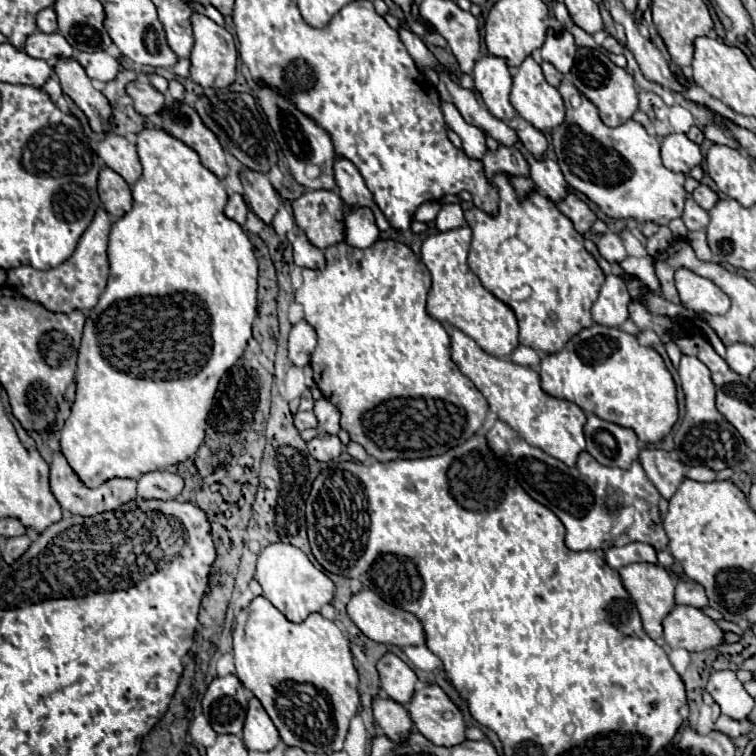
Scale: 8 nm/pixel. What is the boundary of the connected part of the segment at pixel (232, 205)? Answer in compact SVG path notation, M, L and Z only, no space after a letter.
M231 194L229 200L227 200L227 216L231 220L235 220L237 224L243 224L245 222L245 216L247 216L247 204L243 200L241 194Z

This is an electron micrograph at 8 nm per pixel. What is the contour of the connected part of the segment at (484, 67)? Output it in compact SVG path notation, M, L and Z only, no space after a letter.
M483 56L473 70L475 90L481 94L489 112L499 120L511 120L517 112L509 102L511 74L503 58Z

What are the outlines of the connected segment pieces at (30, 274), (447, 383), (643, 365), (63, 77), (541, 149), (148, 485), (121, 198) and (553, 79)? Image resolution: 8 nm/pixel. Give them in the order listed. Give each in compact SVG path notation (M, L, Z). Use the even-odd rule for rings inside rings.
M99 208L95 212L93 222L83 232L75 252L57 268L49 270L35 270L31 266L19 266L7 272L7 282L21 290L25 298L41 302L45 308L53 312L71 312L71 310L91 310L97 304L101 290L105 290L105 282L109 276L109 262L107 262L107 240L111 230L109 214Z
M377 240L373 246L365 250L357 250L345 242L337 242L329 248L325 248L325 260L327 268L325 270L307 270L303 268L303 284L295 290L295 302L303 306L303 318L307 324L317 334L317 348L311 356L311 368L313 368L313 380L323 392L327 400L331 400L339 410L341 410L341 428L349 432L351 442L359 442L369 456L373 456L379 462L389 462L395 458L427 458L427 456L437 456L445 454L445 450L451 450L453 446L459 446L461 442L469 440L485 422L487 416L487 400L483 394L475 388L475 384L461 374L457 364L451 360L451 350L449 350L449 334L441 326L441 322L429 318L425 310L425 298L431 286L429 270L421 266L421 260L413 254L413 250L401 242L395 240Z
M593 324L591 328L581 330L565 344L561 352L541 358L539 376L541 376L541 388L549 396L575 402L587 414L595 414L607 422L631 428L635 430L637 438L647 444L665 438L673 428L673 424L677 422L677 414L679 414L677 390L663 358L653 348L641 346L633 334L627 334L623 330L601 326L601 324Z
M57 58L53 70L59 78L63 94L67 94L89 118L89 124L95 132L105 132L103 120L111 118L109 100L93 88L91 78L85 74L81 64L75 58Z
M527 126L523 130L517 130L517 136L521 140L521 144L527 148L529 154L533 154L535 160L545 160L547 156L547 138L543 136L543 132L539 132L533 126Z
M147 472L137 480L137 496L149 500L173 500L183 490L183 478L171 472Z
M103 166L99 172L97 190L103 208L115 218L125 214L125 210L129 210L129 206L133 204L133 198L129 198L129 184L115 170L107 166Z
M541 62L541 68L543 68L543 74L547 78L547 82L555 88L559 88L561 80L563 80L563 74L559 70L553 70L553 66L549 66L549 62Z

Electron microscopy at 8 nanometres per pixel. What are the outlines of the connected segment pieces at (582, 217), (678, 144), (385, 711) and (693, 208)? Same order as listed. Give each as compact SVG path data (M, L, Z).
M569 194L569 202L565 202L565 206L557 206L557 208L575 224L575 230L579 234L585 234L591 228L591 224L597 220L593 210L583 200L579 200L575 194Z
M669 134L661 142L661 158L669 170L681 174L689 174L689 170L699 166L703 160L699 146L685 134Z
M375 696L371 708L373 708L373 716L377 724L391 740L403 742L407 738L409 730L413 728L413 722L409 722L409 712L405 706L401 706L399 702L391 698Z
M687 198L681 220L685 222L687 230L705 230L705 226L709 224L709 214L707 210L701 210L701 206L693 202L693 198Z

